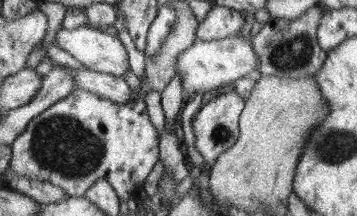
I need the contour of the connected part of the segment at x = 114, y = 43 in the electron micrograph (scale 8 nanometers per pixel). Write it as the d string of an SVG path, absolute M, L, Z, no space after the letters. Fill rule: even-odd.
M61 27L55 34L54 45L68 52L87 69L118 77L124 77L127 71L131 71L120 38L96 27Z

